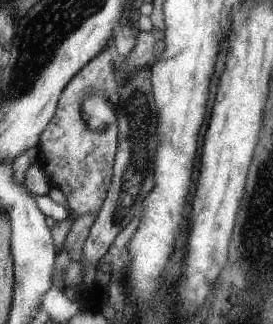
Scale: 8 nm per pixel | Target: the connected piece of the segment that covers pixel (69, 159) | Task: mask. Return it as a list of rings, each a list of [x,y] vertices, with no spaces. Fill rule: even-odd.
[[[110,40],[108,46],[98,52],[84,68],[80,68],[73,79],[66,84],[65,90],[61,93],[57,101],[57,109],[53,119],[46,124],[45,131],[39,136],[38,155],[36,164],[44,168],[46,178],[51,184],[56,184],[64,198],[68,208],[72,210],[73,216],[88,214],[88,212],[98,212],[102,208],[108,195],[109,185],[112,183],[113,160],[117,153],[118,140],[118,120],[116,106],[118,106],[118,86],[122,86],[123,80],[118,80],[114,76],[112,68],[112,56],[114,56],[114,42]]]

